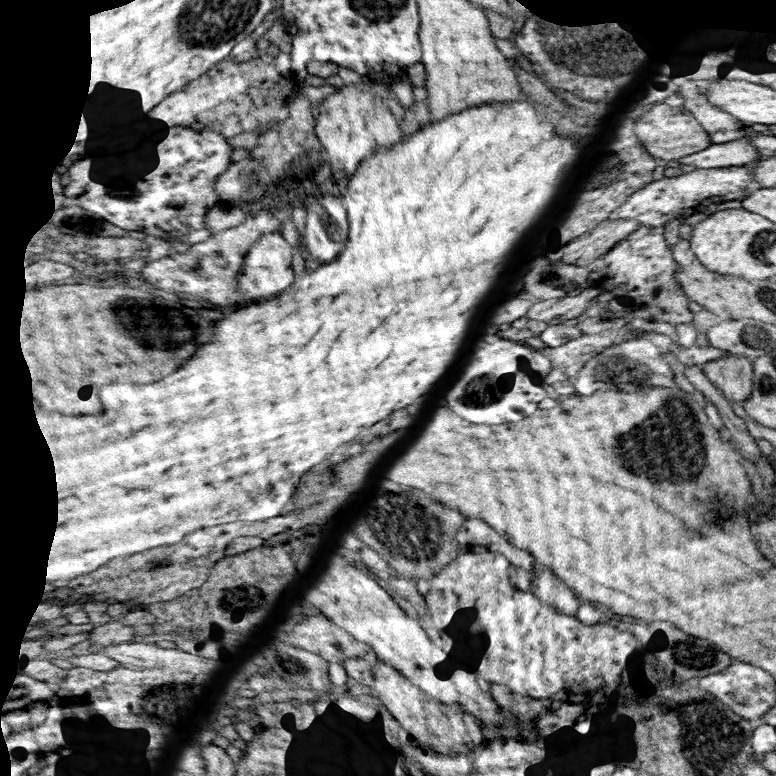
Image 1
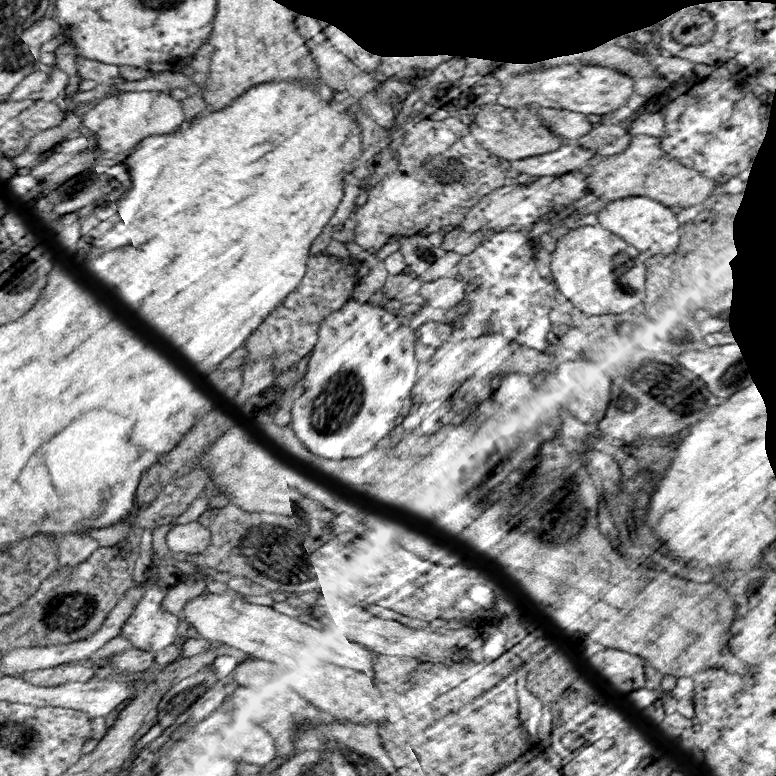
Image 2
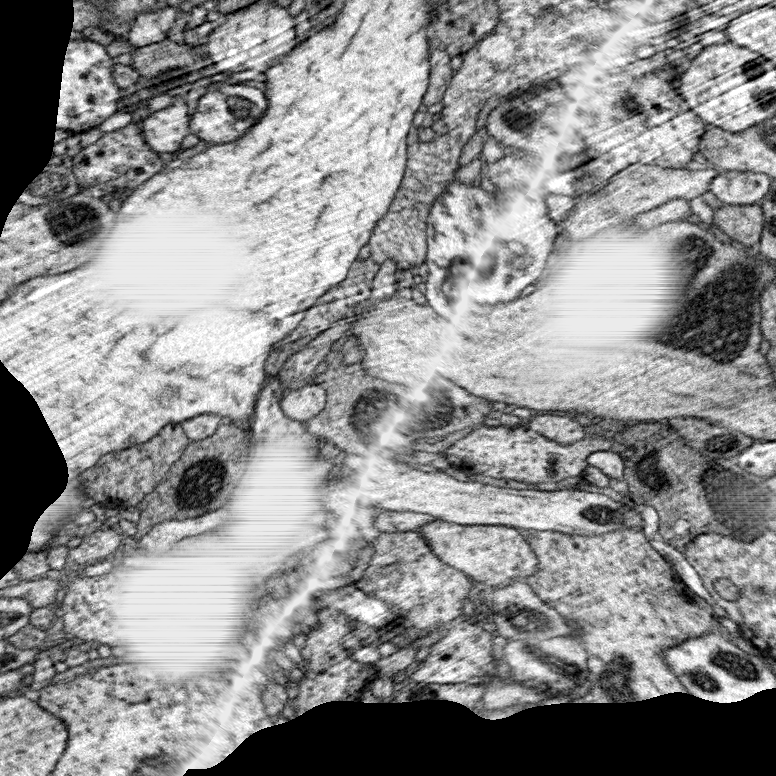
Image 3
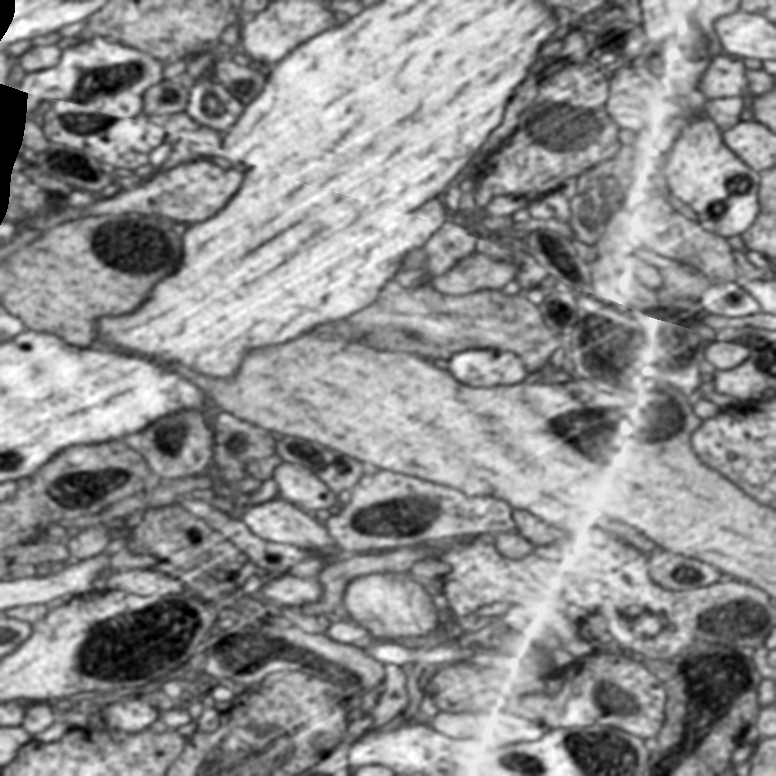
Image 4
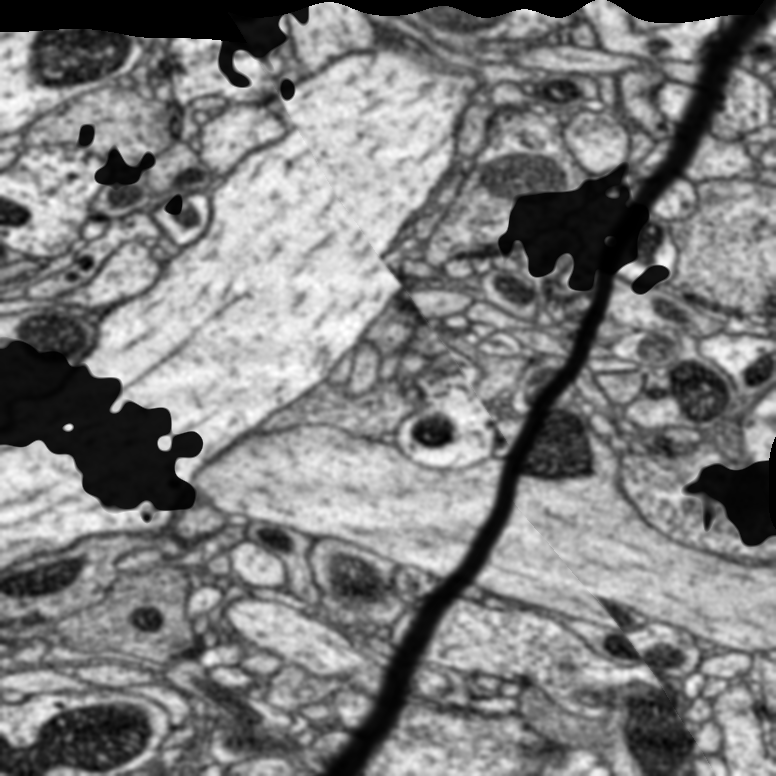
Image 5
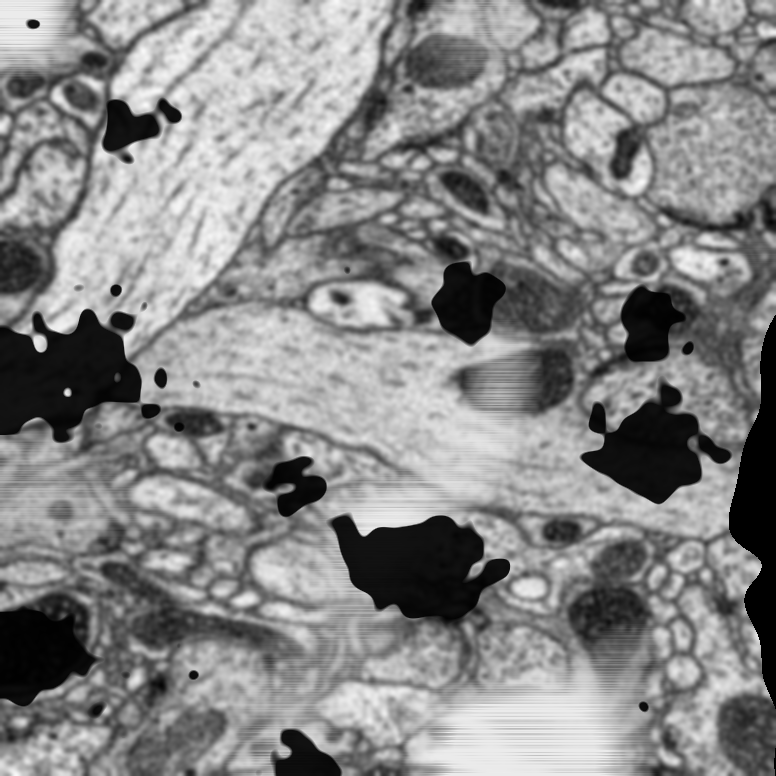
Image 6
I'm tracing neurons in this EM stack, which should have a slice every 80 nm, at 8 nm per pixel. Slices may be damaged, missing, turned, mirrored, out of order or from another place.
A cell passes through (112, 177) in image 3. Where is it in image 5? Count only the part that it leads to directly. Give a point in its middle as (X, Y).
(138, 226)

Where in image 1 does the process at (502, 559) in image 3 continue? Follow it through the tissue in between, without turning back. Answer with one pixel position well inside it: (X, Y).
(442, 729)

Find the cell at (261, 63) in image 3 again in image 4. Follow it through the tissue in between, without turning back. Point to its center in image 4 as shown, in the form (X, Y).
(283, 25)

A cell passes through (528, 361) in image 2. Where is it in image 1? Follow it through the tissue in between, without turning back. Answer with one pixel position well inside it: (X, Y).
(568, 359)

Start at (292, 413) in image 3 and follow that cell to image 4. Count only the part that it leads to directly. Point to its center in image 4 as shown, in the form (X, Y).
(299, 485)

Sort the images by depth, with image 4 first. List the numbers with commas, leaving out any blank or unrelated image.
4, 6, 5, 1, 2, 3

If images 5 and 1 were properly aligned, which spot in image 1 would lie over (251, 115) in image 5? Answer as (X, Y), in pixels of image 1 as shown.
(370, 93)

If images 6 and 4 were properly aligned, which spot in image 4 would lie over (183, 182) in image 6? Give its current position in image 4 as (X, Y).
(331, 213)

